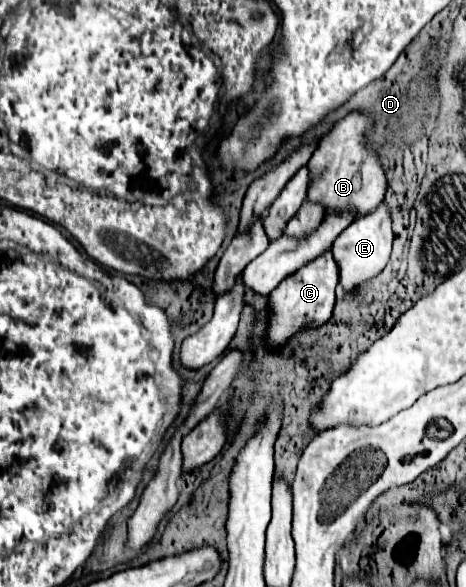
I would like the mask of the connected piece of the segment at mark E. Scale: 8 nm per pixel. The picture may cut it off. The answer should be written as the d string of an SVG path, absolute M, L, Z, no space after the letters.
M384 203L376 207L366 219L358 219L358 223L350 223L342 235L332 245L332 255L334 261L338 263L338 279L344 289L344 293L360 293L362 285L374 279L382 269L388 265L390 259L390 249L392 249L392 227L390 227L390 213Z

